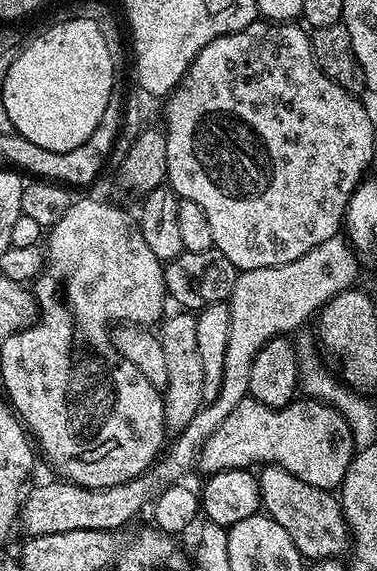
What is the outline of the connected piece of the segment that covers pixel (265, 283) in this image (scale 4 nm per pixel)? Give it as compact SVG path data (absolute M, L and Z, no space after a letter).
M342 234L329 237L329 241L323 241L316 248L311 249L304 256L291 261L288 265L270 266L267 269L253 269L236 274L233 293L228 299L229 311L229 334L228 344L225 347L225 366L221 379L221 391L211 403L204 403L199 412L185 425L176 435L175 440L170 440L169 446L160 454L159 458L151 464L151 468L143 475L138 475L133 481L125 481L121 485L112 487L82 487L76 483L58 481L59 483L43 483L40 487L32 486L24 494L23 506L19 508L18 522L23 523L28 536L48 535L49 533L73 533L73 529L85 529L86 531L117 531L128 526L127 523L143 506L155 500L166 487L180 482L190 467L196 466L199 451L203 443L233 413L233 409L240 401L248 398L250 391L249 376L252 372L253 361L259 356L261 349L269 340L282 335L290 334L291 330L301 326L310 316L318 312L324 304L335 295L356 286L355 278L359 275L360 256L356 255L354 247L347 242Z

